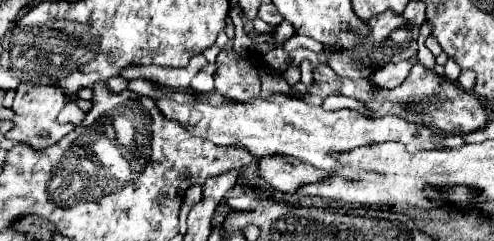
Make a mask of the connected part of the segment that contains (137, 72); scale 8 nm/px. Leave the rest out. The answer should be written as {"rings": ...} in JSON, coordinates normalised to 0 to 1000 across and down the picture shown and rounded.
{"rings":[[[403,224],[403,232],[391,232],[383,274],[379,282],[362,282],[362,290],[350,290],[350,282],[318,282],[314,270],[302,274],[265,274],[249,286],[243,299],[243,315],[255,332],[269,328],[296,328],[314,332],[338,365],[383,365],[383,340],[387,324],[419,266],[415,232]]]}

